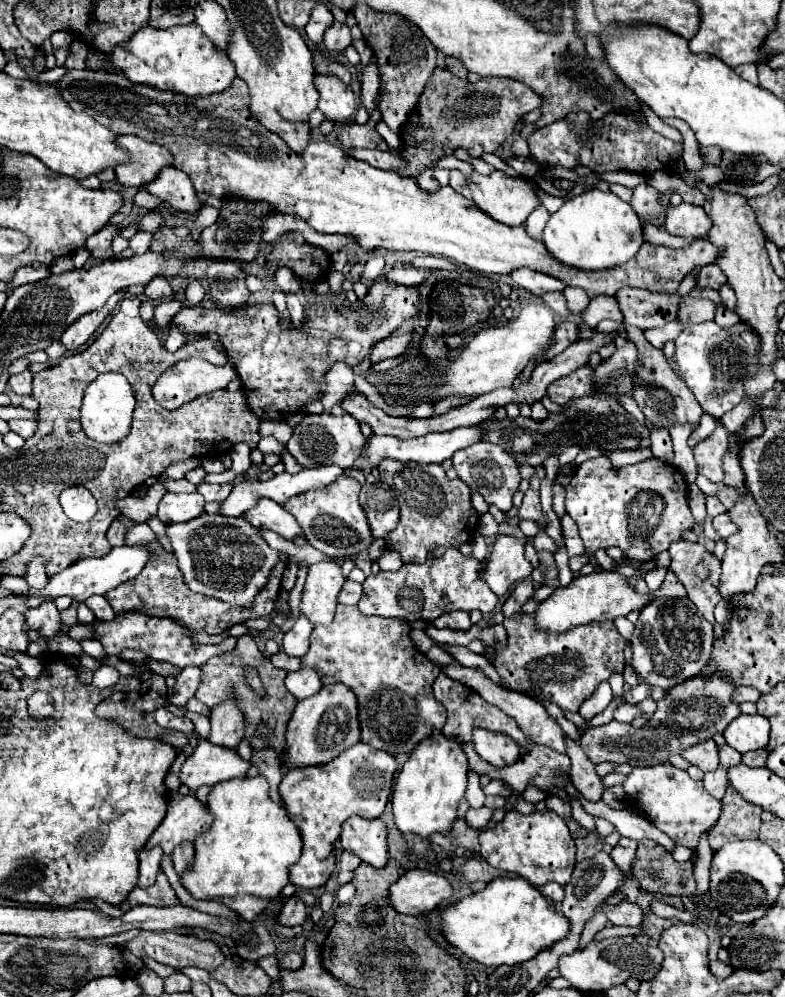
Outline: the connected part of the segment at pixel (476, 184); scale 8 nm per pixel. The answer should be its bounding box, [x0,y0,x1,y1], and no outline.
[450,170,538,224]

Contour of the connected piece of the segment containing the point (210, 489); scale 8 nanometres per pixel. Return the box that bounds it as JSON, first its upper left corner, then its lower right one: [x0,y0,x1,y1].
[196,484,232,502]

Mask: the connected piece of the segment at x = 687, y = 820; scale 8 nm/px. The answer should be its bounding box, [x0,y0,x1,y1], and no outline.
[622,764,720,848]

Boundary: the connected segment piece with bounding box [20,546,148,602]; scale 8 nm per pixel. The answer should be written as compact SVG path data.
M120 546L120 548L112 548L110 554L106 556L100 556L100 558L84 558L68 568L64 568L62 572L54 574L48 578L48 584L46 588L38 590L38 588L30 588L30 592L26 596L20 596L22 600L28 600L28 598L38 598L38 596L44 596L44 598L58 598L58 596L70 596L70 598L76 598L78 602L84 602L88 596L92 594L106 594L108 590L120 586L122 582L128 582L132 580L134 576L140 574L140 570L144 568L144 564L148 562L148 550L142 550L142 546Z

